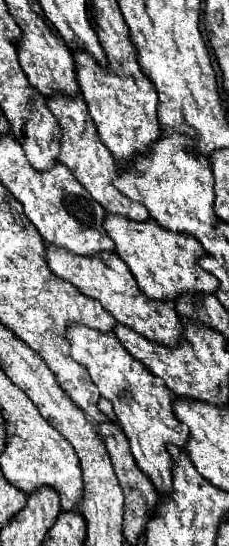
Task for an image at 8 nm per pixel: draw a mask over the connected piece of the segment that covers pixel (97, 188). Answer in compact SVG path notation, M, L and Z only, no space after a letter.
M56 92L52 98L48 98L46 104L52 110L52 114L56 116L60 130L62 130L58 160L70 168L70 172L76 176L76 180L94 196L96 202L100 202L100 206L106 212L122 214L122 216L126 216L130 220L138 220L138 222L146 220L150 214L140 202L134 202L134 200L126 198L124 194L120 194L118 190L114 190L112 178L118 176L118 166L116 166L110 150L100 142L100 138L96 134L96 124L88 114L88 106L86 106L84 98L80 94L66 96L66 94Z

